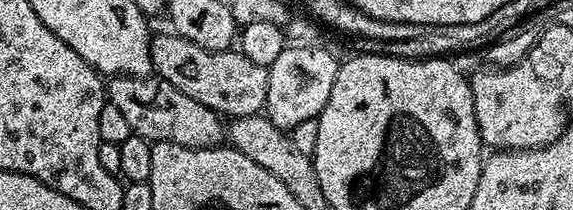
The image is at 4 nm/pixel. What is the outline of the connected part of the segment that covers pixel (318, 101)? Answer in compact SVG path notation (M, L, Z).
M287 45L268 68L269 93L266 95L265 114L278 128L290 131L302 121L318 118L329 99L340 62L323 47Z

